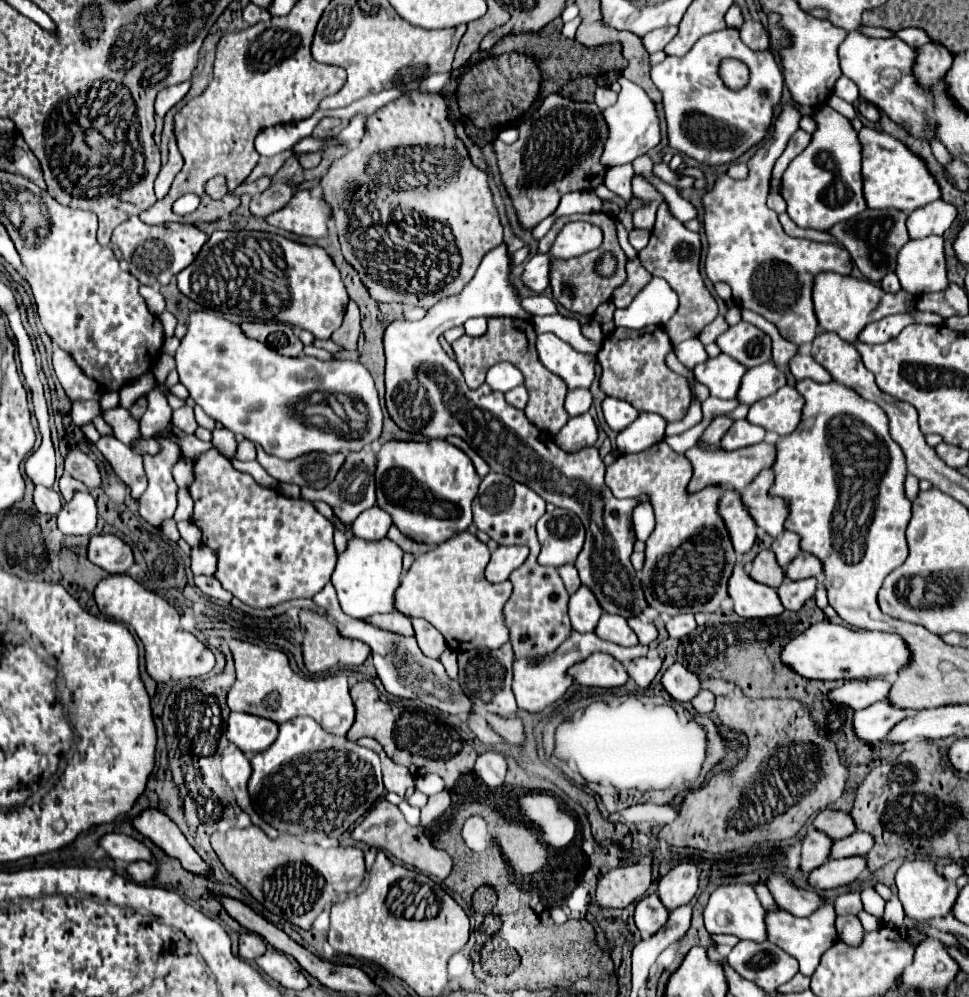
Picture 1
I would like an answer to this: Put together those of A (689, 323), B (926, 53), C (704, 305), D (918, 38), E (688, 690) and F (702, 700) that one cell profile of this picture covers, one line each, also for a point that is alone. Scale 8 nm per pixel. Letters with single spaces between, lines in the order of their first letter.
A C
B
D
E
F

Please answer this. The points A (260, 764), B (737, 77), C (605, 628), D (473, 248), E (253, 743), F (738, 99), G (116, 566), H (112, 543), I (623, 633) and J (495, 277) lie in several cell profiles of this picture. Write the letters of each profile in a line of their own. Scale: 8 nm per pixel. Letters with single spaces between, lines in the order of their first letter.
A
B
C I
D
E
F
G H
J

